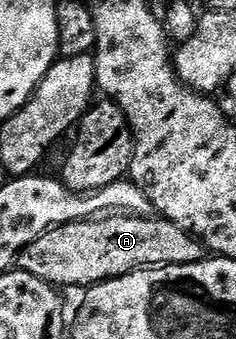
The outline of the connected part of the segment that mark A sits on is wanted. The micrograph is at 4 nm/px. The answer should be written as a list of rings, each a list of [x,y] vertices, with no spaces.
[[[101,215],[95,219],[56,225],[46,231],[20,252],[18,267],[30,275],[38,275],[38,279],[54,287],[91,287],[133,273],[135,269],[198,263],[205,257],[204,244],[173,221],[156,215]]]

